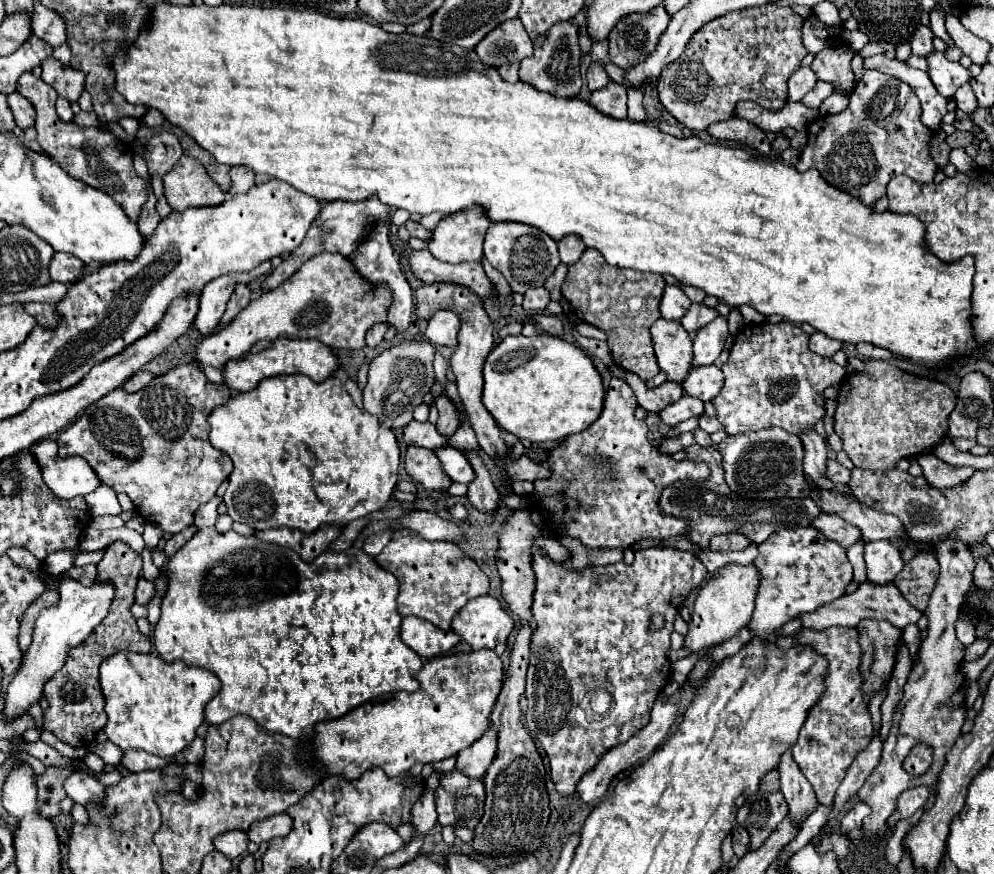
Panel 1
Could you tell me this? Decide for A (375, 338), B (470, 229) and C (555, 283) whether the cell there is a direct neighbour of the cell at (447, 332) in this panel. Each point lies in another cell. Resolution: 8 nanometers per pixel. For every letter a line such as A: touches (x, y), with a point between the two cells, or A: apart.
A: apart
B: apart
C: apart

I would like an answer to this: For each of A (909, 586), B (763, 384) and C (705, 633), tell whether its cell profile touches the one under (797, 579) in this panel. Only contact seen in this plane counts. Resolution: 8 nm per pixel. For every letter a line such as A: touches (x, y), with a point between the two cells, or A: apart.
A: apart
B: apart
C: touches (755, 593)

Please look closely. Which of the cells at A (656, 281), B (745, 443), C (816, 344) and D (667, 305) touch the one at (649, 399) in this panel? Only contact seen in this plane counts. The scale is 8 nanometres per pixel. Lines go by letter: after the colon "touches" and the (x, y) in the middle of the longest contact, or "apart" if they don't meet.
A: touches (636, 375)
B: apart
C: apart
D: apart

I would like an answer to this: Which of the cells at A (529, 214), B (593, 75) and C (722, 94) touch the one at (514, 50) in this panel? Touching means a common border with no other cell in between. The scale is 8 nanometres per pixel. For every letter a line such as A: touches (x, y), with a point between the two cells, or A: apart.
A: touches (482, 62)
B: apart
C: apart

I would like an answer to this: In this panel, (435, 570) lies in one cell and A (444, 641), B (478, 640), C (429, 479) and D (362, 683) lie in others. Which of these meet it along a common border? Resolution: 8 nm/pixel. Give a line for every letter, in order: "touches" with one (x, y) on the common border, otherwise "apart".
A: touches (428, 621)
B: touches (464, 606)
C: apart
D: touches (396, 579)

